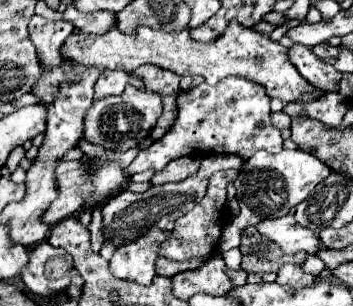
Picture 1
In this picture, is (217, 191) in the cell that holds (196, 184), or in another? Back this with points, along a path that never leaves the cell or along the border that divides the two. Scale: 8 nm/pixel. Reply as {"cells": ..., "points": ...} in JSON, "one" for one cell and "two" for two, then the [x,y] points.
{"cells":"two","points":[[177,219],[180,219],[186,212],[191,211],[198,201],[201,201],[205,196],[209,179],[213,173],[227,169],[239,171]]}

